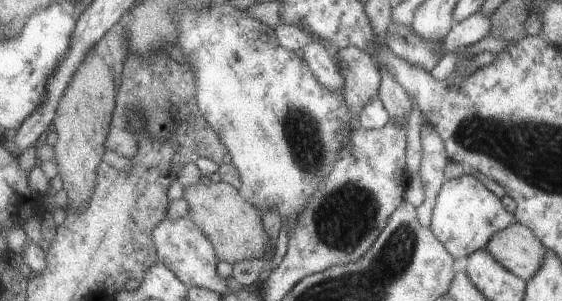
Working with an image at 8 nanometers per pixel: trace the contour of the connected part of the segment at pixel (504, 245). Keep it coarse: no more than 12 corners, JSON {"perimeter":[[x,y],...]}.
{"perimeter":[[519,222],[485,245],[505,269],[526,282],[546,247]]}

